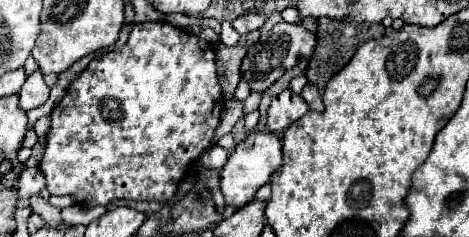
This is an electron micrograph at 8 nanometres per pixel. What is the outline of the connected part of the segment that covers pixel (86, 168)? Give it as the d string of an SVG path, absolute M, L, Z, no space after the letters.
M142 22L136 24L130 30L130 38L124 44L122 50L112 50L96 60L92 60L88 64L88 68L66 88L64 98L60 100L60 104L52 110L50 118L52 118L52 128L48 132L48 144L46 144L46 152L42 156L40 162L40 170L46 176L48 182L48 190L52 196L74 196L78 200L78 204L86 204L86 206L106 206L118 198L124 200L156 200L156 202L166 202L174 196L186 168L196 162L200 158L202 152L206 152L214 130L220 122L222 116L222 90L220 90L220 82L218 82L218 74L216 74L216 58L214 58L214 50L212 44L198 38L196 34L184 32L176 26L170 26L168 22Z

